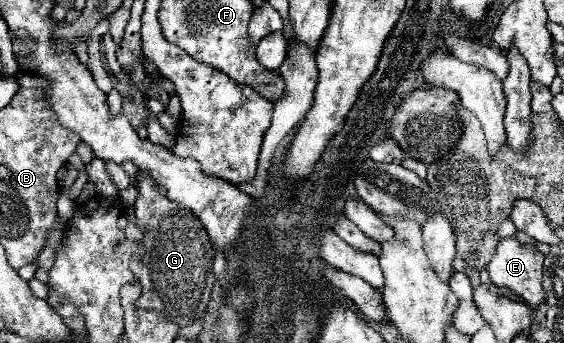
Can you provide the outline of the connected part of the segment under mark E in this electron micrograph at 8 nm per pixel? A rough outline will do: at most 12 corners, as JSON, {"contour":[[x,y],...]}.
{"contour":[[516,238],[500,240],[488,274],[536,308],[544,256]]}

